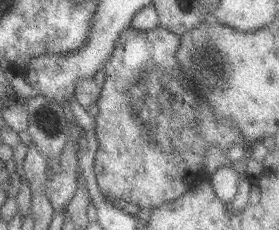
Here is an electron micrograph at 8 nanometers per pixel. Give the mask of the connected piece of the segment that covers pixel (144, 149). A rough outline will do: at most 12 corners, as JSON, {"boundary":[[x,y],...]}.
{"boundary":[[129,27],[103,64],[98,190],[150,211],[243,143],[179,37]]}

